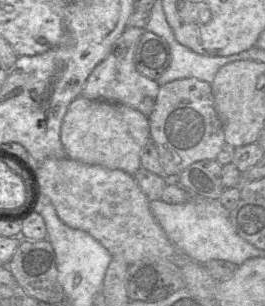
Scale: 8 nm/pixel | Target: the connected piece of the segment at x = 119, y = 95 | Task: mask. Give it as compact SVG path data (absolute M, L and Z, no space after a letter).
M127 27L112 45L107 56L88 76L81 96L89 100L106 101L132 107L147 118L152 113L160 85L142 76L134 64L134 53L145 29Z

